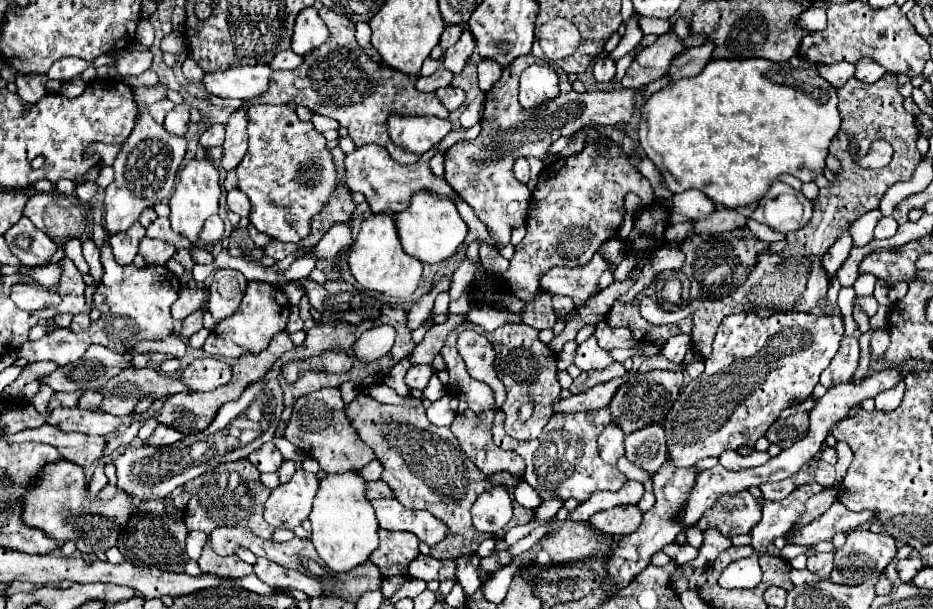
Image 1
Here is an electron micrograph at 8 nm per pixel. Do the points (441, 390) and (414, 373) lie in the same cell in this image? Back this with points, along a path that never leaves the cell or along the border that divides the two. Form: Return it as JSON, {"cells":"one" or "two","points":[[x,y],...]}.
{"cells":"two","points":[[419,393],[428,386],[433,371]]}

